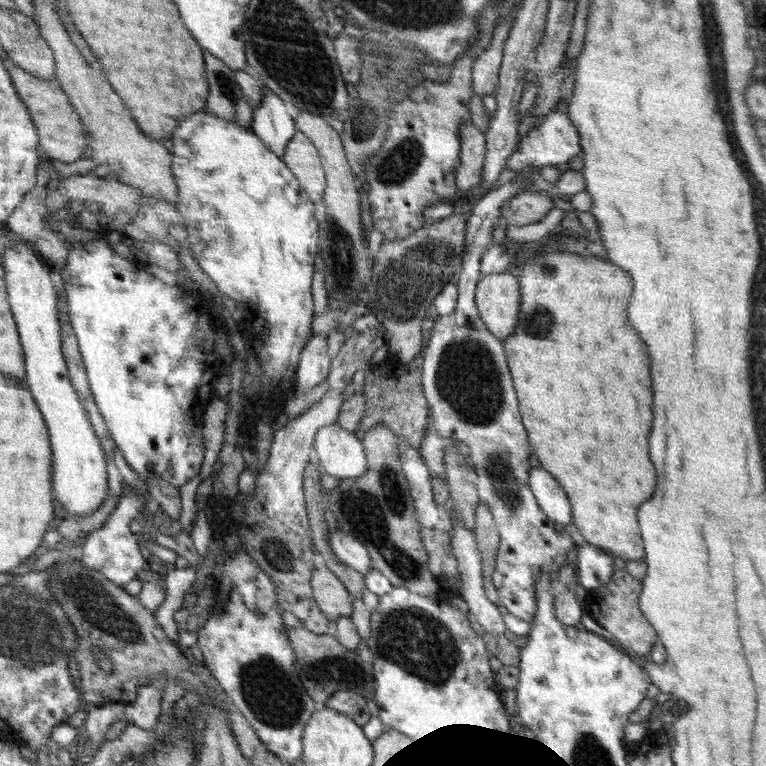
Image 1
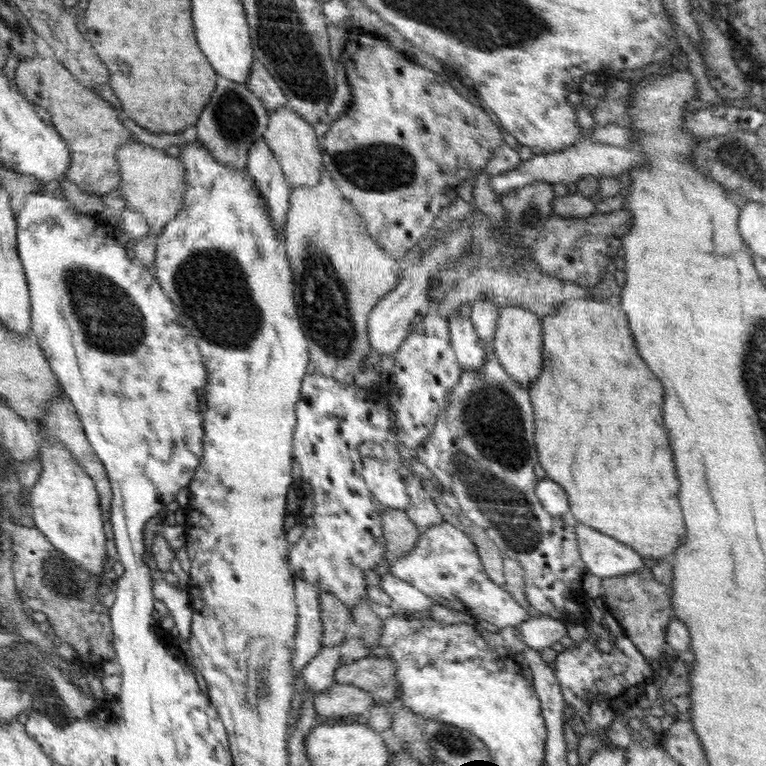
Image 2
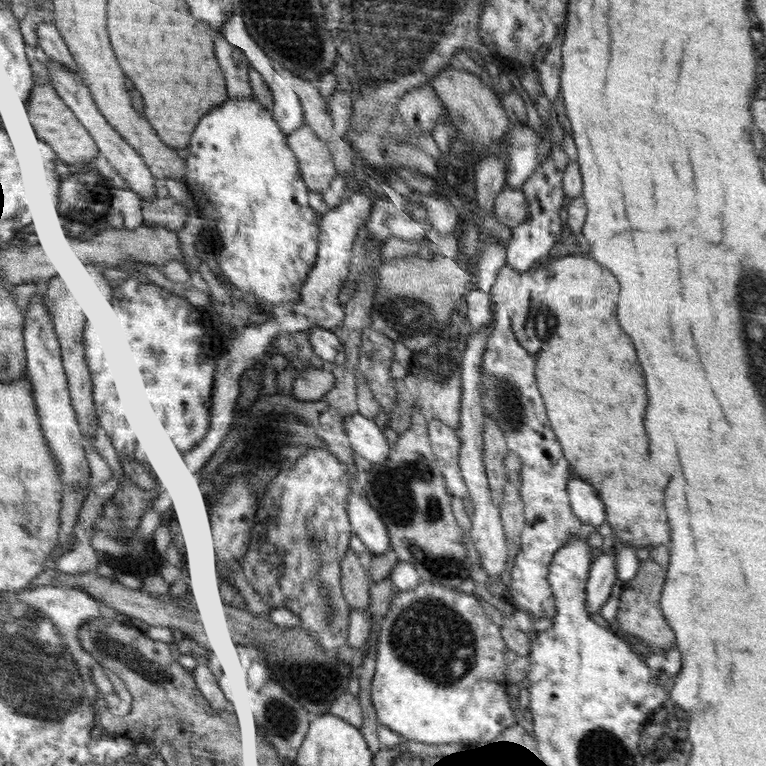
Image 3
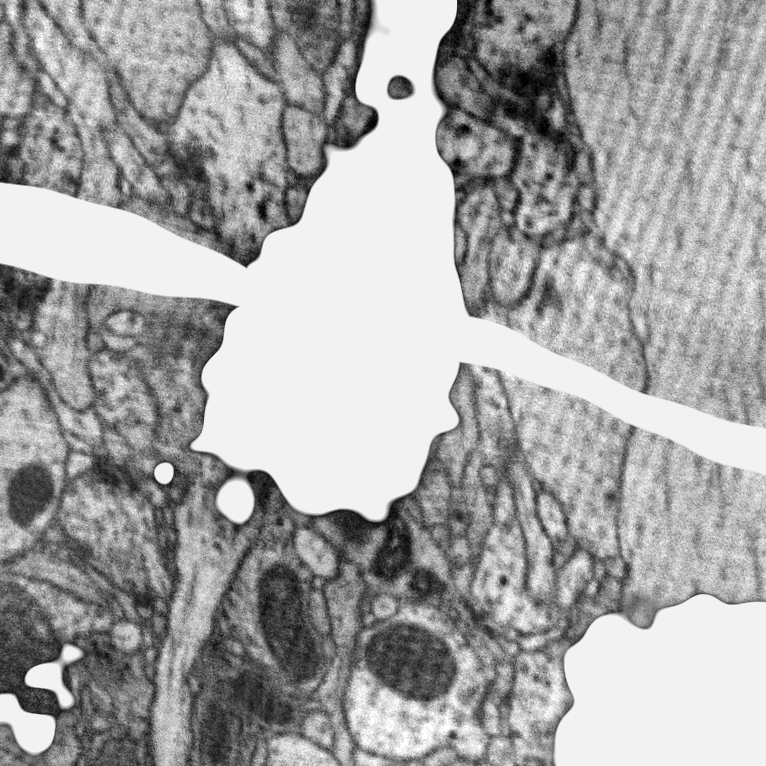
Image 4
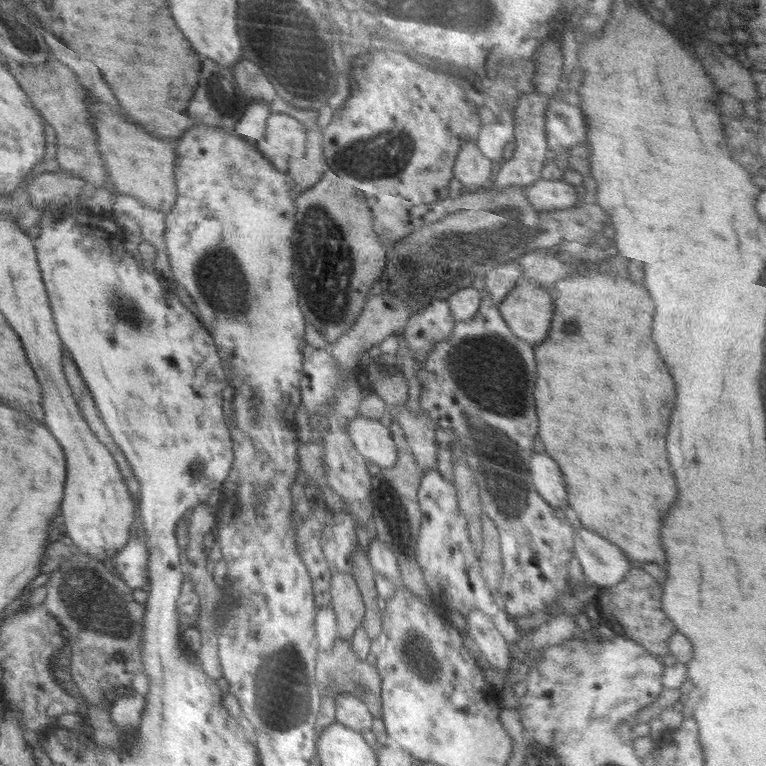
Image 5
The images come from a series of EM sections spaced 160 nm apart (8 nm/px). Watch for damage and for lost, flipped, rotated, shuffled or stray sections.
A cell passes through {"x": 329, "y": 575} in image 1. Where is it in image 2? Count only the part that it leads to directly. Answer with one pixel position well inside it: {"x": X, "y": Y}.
{"x": 335, "y": 614}

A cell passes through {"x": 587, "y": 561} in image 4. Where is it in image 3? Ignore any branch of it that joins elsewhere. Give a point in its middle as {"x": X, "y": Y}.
{"x": 602, "y": 577}

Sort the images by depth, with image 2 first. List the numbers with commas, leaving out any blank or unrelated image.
2, 5, 1, 3, 4

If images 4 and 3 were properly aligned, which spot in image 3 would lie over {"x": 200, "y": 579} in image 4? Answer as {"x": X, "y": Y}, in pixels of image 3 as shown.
{"x": 235, "y": 548}

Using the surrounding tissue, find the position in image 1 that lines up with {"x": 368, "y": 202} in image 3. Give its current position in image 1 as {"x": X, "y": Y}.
{"x": 353, "y": 197}

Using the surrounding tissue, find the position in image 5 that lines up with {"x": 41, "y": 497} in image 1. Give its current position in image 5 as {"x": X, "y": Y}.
{"x": 60, "y": 520}

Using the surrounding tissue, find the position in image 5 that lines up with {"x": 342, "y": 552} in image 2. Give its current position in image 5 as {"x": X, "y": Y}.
{"x": 354, "y": 533}

